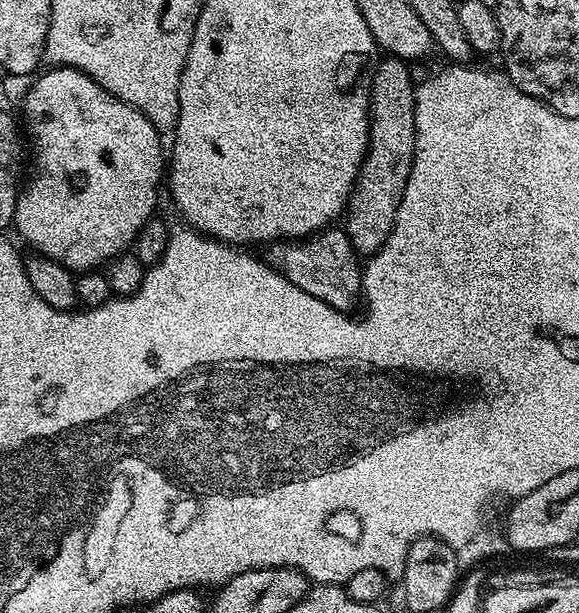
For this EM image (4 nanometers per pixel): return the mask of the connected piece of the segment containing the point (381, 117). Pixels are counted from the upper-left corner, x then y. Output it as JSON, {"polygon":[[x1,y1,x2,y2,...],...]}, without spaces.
{"polygon":[[387,55,386,60,379,59,370,77,370,133,366,143,366,153,358,168,358,177,354,179,354,187,344,209,344,231,352,242,355,252,369,258,380,251,392,226,396,222,396,210,400,206,402,191,412,166,414,157,414,89,415,77,410,77,407,61]]}

